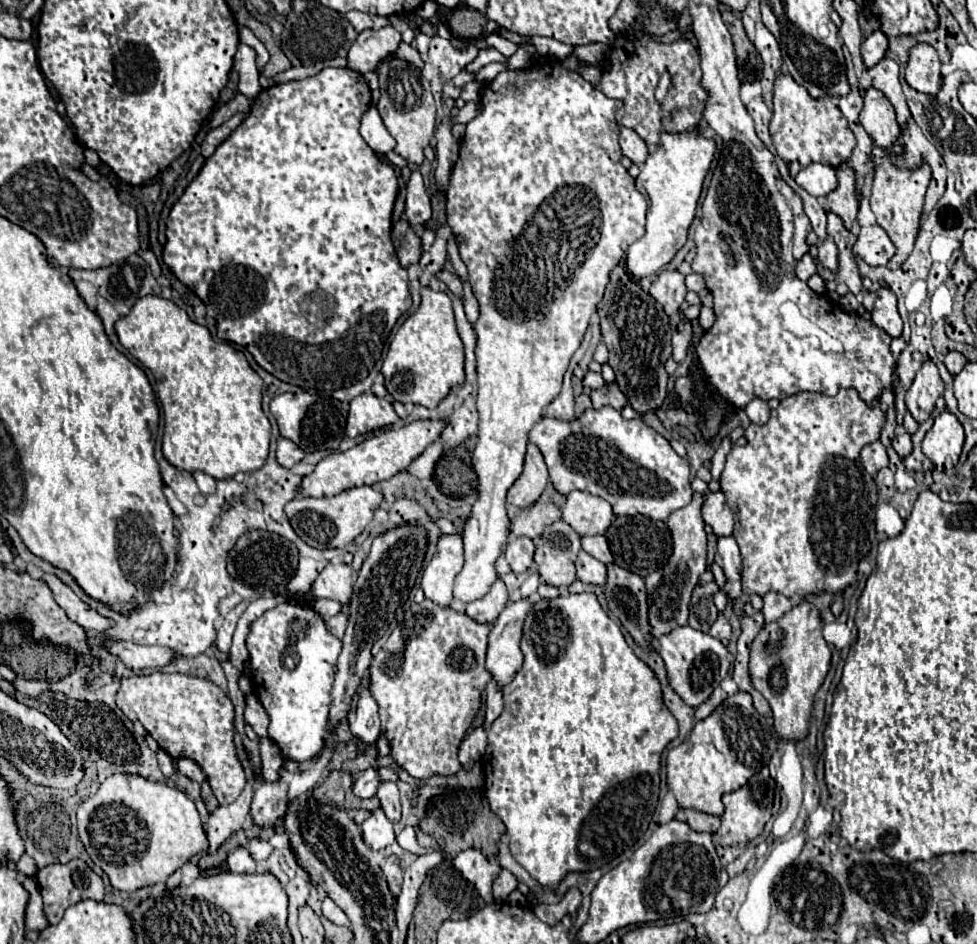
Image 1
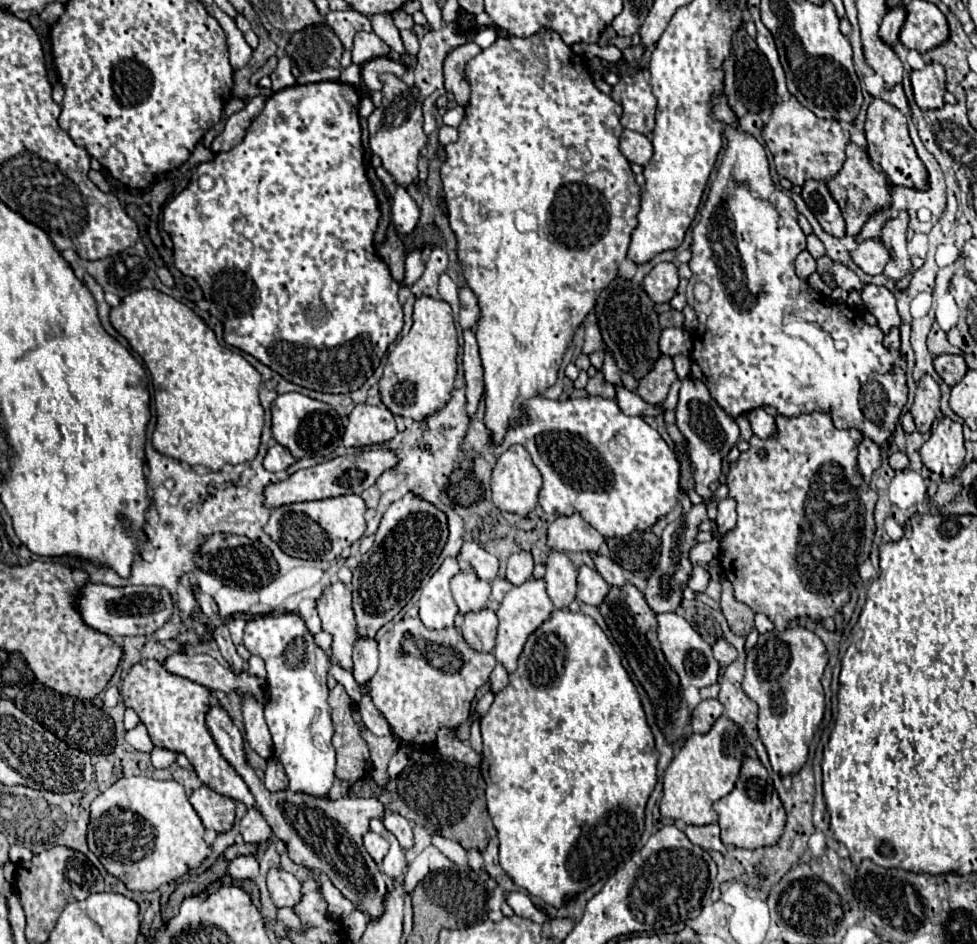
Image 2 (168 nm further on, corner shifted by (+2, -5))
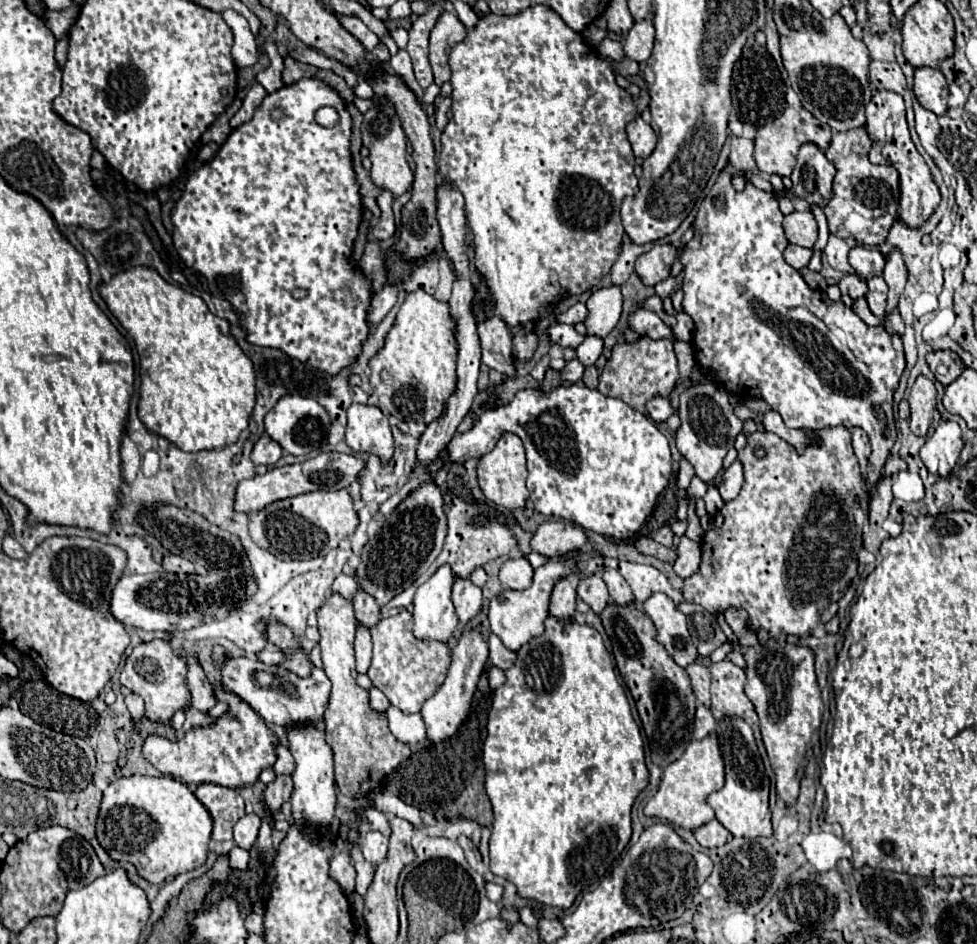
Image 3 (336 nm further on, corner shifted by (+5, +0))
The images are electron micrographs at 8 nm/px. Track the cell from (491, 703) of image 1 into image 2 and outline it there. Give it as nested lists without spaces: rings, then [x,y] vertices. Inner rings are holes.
[[[497,664],[495,670],[491,672],[489,684],[491,684],[491,692],[493,692],[493,694],[497,694],[497,692],[501,692],[503,688],[507,688],[509,680],[507,680],[507,672],[501,668],[501,664]]]

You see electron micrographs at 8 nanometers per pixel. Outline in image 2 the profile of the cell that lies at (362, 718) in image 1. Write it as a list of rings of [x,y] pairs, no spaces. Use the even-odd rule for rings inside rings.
[[[357,640],[355,642],[351,672],[361,686],[361,694],[369,694],[371,678],[377,672],[377,642],[375,640]]]

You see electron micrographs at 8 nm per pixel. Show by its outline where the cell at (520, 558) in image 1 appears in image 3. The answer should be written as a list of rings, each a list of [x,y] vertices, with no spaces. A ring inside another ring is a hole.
[[[508,559],[500,569],[500,581],[504,589],[526,589],[532,583],[532,565],[524,559]]]

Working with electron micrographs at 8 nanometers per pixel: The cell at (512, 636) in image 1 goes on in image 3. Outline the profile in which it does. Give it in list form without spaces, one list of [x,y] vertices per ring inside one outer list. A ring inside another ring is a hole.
[[[570,551],[570,553],[560,555],[560,557],[552,557],[550,561],[546,561],[546,565],[538,567],[534,571],[534,581],[532,581],[532,585],[528,589],[524,589],[524,591],[506,589],[506,591],[502,591],[500,595],[496,595],[490,601],[490,613],[488,613],[490,627],[502,639],[502,643],[506,643],[506,647],[510,647],[512,651],[518,651],[534,635],[542,635],[544,621],[548,617],[548,603],[550,603],[552,587],[556,585],[558,579],[568,577],[572,573],[578,573],[576,551]]]

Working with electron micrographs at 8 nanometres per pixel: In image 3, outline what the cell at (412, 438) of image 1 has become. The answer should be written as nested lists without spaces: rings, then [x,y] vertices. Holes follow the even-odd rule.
[[[320,453],[314,459],[308,459],[304,463],[274,467],[274,469],[268,469],[264,475],[256,475],[252,479],[244,479],[238,483],[236,495],[234,495],[234,509],[240,513],[252,513],[252,511],[260,511],[262,507],[278,499],[286,499],[286,497],[294,497],[294,495],[302,495],[318,489],[322,491],[346,489],[362,469],[364,469],[364,461],[358,459],[356,455],[346,455],[346,453]]]

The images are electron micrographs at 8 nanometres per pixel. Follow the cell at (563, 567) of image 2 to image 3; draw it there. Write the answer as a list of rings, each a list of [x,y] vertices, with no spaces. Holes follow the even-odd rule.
[[[564,577],[556,583],[550,599],[550,615],[568,623],[574,619],[576,613],[576,589],[572,583]]]

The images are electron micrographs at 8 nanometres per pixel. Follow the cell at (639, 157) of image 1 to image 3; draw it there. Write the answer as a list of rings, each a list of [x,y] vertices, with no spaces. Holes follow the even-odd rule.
[[[640,117],[630,121],[626,131],[628,131],[628,141],[630,141],[632,151],[634,151],[636,157],[644,159],[644,157],[650,155],[650,151],[654,151],[654,147],[656,147],[656,133]]]

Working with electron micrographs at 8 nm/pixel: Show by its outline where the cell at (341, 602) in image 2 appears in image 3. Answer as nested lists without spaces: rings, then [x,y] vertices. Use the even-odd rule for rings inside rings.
[[[332,593],[332,597],[318,609],[318,629],[324,671],[332,681],[332,693],[324,721],[326,721],[326,743],[334,751],[336,785],[342,795],[362,799],[370,791],[380,789],[384,785],[384,777],[390,775],[404,759],[410,757],[412,747],[400,743],[390,733],[386,715],[374,711],[370,707],[368,691],[356,685],[358,675],[354,669],[356,619],[352,601],[344,599],[338,593]]]

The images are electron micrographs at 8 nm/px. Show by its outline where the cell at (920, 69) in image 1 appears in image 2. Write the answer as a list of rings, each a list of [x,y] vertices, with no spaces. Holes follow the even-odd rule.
[[[929,62],[923,70],[911,72],[915,102],[921,110],[941,108],[945,94],[945,70],[939,62]]]

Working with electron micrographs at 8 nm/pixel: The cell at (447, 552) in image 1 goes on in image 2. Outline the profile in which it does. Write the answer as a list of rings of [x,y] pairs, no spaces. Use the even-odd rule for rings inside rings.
[[[445,558],[419,590],[419,618],[427,628],[453,626],[457,604],[449,590],[449,580],[459,572],[457,558]]]

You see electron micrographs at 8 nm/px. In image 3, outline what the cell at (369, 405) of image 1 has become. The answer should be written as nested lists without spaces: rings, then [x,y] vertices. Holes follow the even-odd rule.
[[[354,403],[348,409],[346,445],[354,453],[370,453],[388,463],[394,455],[394,439],[388,419],[378,407]]]

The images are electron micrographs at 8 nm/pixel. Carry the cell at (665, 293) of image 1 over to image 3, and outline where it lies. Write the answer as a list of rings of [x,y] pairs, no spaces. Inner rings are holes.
[[[654,245],[648,253],[636,259],[636,273],[646,285],[656,285],[670,275],[670,267],[676,259],[676,249],[672,245]]]

